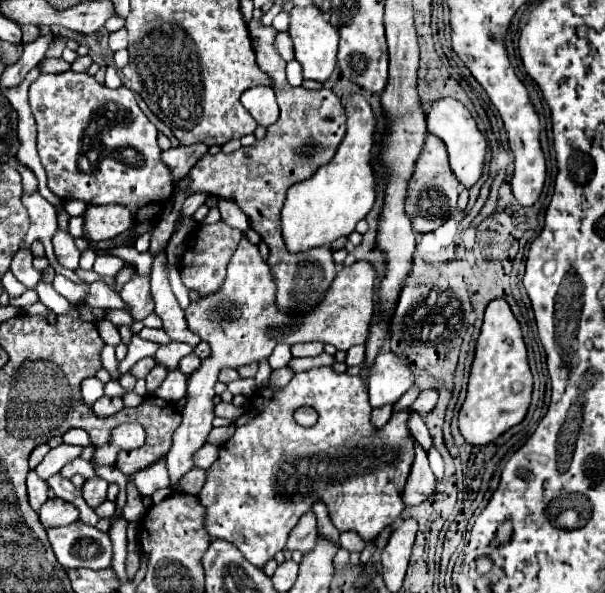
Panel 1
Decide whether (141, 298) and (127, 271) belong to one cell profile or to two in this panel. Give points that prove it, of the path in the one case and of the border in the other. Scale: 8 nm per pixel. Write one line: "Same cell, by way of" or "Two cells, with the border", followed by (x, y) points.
Two cells, with the border (119, 293), (120, 290), (137, 274)

